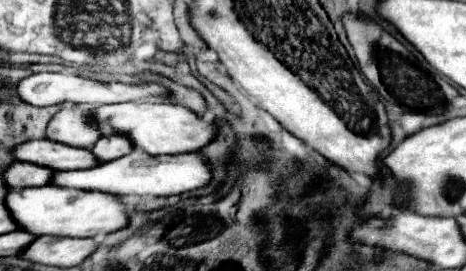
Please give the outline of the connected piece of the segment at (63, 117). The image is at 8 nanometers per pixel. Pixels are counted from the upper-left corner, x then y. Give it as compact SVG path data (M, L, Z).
M74 105L72 109L62 109L54 115L48 123L46 139L56 143L66 143L78 149L92 149L94 143L100 139L98 131L90 131L86 123L82 123L82 113L90 111L90 107Z

